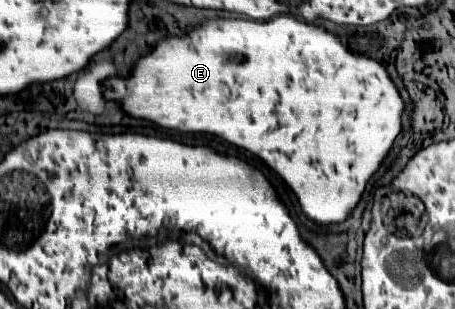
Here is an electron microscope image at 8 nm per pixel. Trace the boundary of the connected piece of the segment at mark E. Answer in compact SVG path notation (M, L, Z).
M275 16L267 22L255 22L255 20L239 20L239 18L217 18L217 20L207 20L205 24L197 26L195 30L191 30L187 36L183 38L165 38L157 44L157 48L147 54L145 58L141 58L135 64L135 70L131 74L131 78L121 80L121 78L111 78L105 82L105 98L107 100L121 100L123 108L135 116L135 118L147 118L159 126L165 128L173 128L179 132L209 132L209 134L217 134L221 138L225 138L229 144L235 144L243 150L249 150L253 154L257 154L261 160L265 160L295 192L301 210L315 220L317 224L331 224L331 222L341 222L349 216L349 212L355 208L355 204L359 202L367 180L371 178L371 174L377 170L377 166L381 164L381 160L387 156L393 140L399 134L399 114L403 112L403 102L399 98L399 92L395 88L395 84L391 82L391 78L387 76L385 68L367 58L367 56L359 56L349 52L331 32L327 32L325 28L317 28L313 24L301 22L297 18L291 16Z

